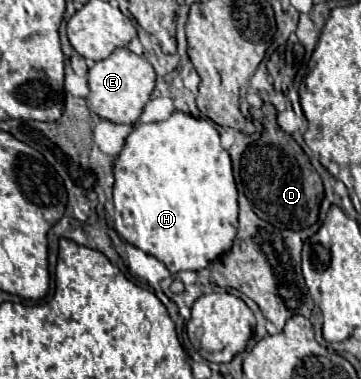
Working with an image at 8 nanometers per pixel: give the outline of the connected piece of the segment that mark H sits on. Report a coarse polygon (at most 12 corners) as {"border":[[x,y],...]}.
{"border":[[139,124],[115,160],[115,230],[171,274],[237,236],[219,132]]}

